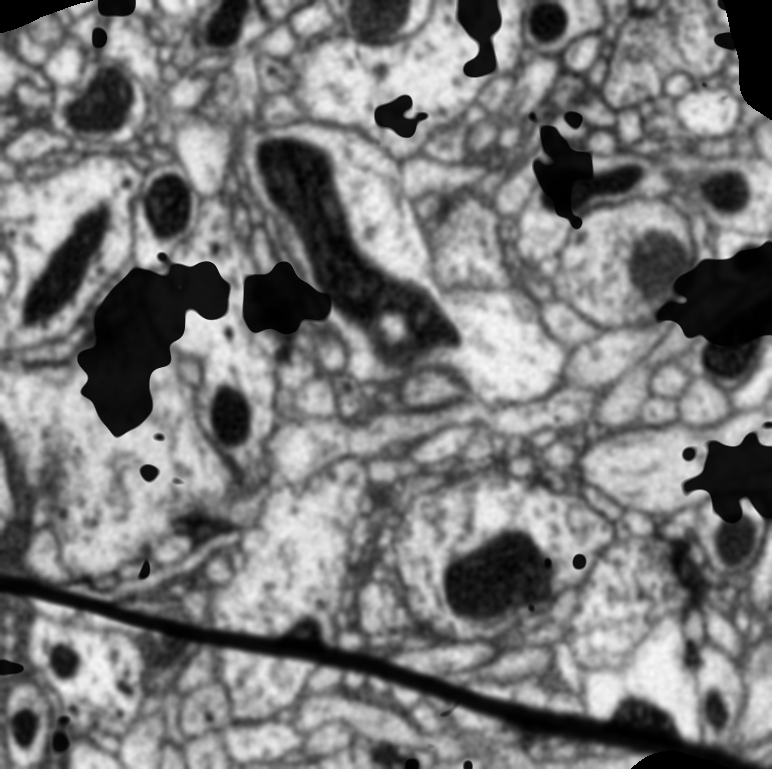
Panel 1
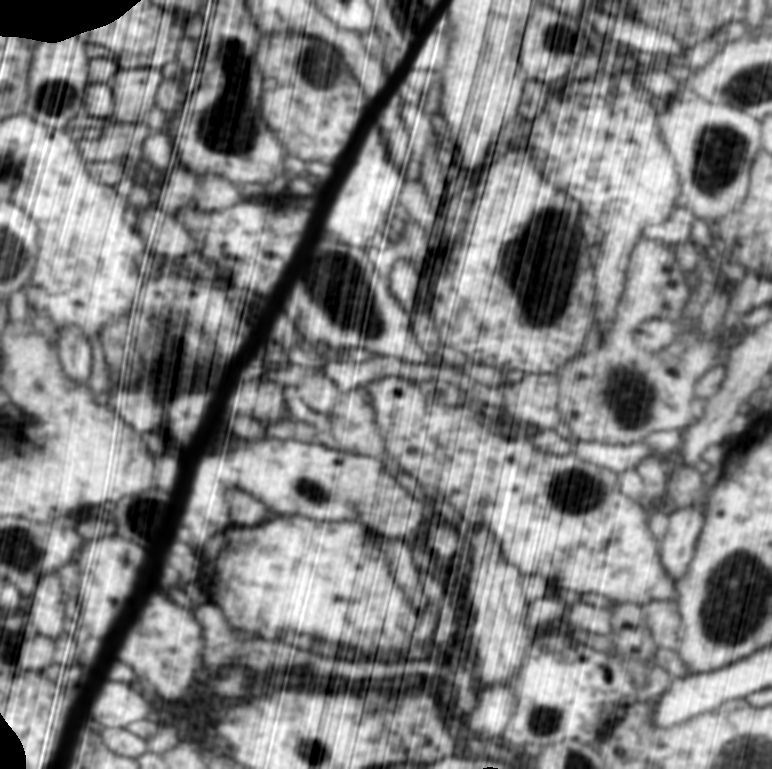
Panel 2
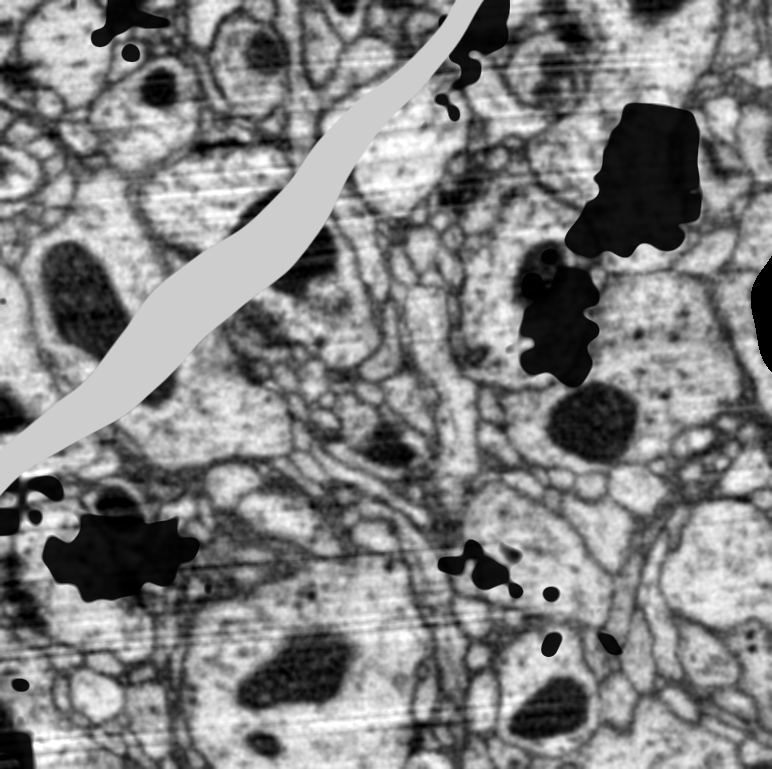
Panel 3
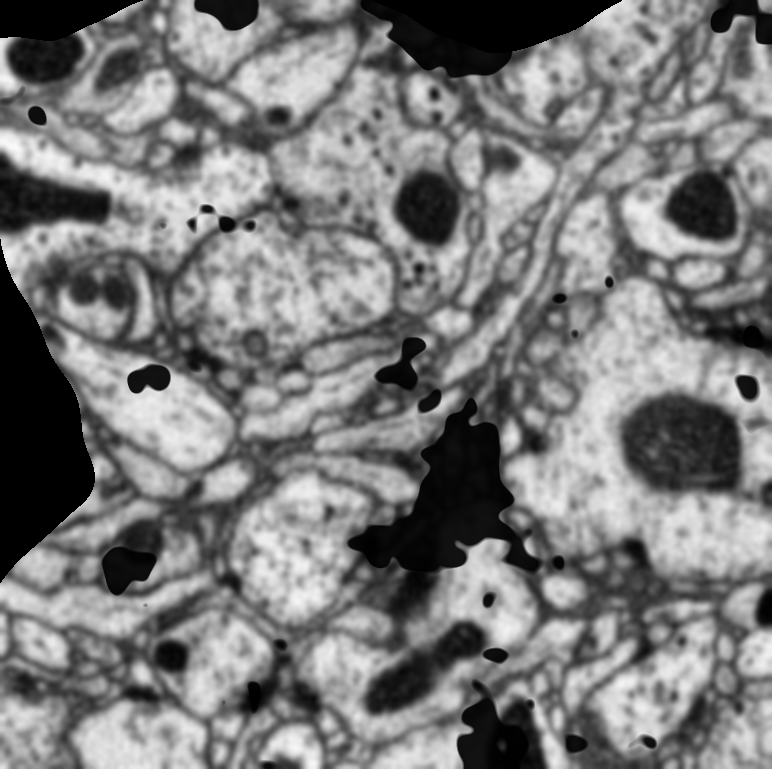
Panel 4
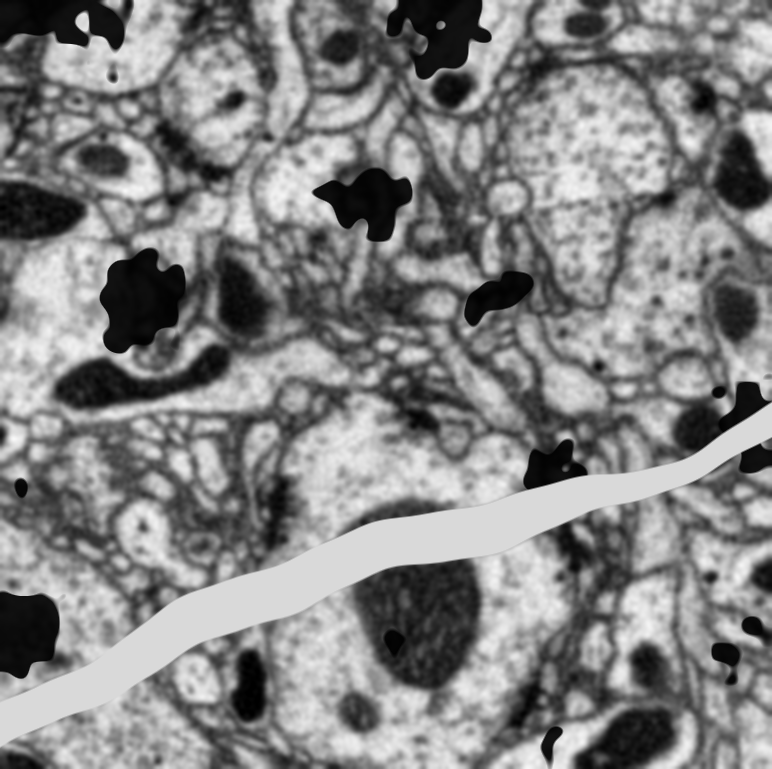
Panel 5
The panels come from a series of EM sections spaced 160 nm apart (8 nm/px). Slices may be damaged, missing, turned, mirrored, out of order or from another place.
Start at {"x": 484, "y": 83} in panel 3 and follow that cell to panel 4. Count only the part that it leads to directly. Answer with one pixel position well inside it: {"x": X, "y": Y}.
{"x": 145, "y": 326}

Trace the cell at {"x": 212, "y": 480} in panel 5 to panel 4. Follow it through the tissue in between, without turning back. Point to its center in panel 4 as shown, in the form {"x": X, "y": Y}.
{"x": 559, "y": 638}

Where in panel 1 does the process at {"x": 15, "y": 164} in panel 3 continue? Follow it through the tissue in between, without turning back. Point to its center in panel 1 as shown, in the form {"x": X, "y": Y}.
{"x": 381, "y": 2}

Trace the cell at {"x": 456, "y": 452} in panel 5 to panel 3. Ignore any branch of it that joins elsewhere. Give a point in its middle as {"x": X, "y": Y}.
{"x": 377, "y": 536}

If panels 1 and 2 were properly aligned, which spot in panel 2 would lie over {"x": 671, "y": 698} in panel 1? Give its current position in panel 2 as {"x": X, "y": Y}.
{"x": 693, "y": 141}

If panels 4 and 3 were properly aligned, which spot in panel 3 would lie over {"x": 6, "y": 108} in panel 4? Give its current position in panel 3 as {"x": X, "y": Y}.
{"x": 747, "y": 18}

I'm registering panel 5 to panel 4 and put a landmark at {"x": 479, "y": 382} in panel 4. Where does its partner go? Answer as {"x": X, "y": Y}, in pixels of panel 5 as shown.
{"x": 475, "y": 392}

